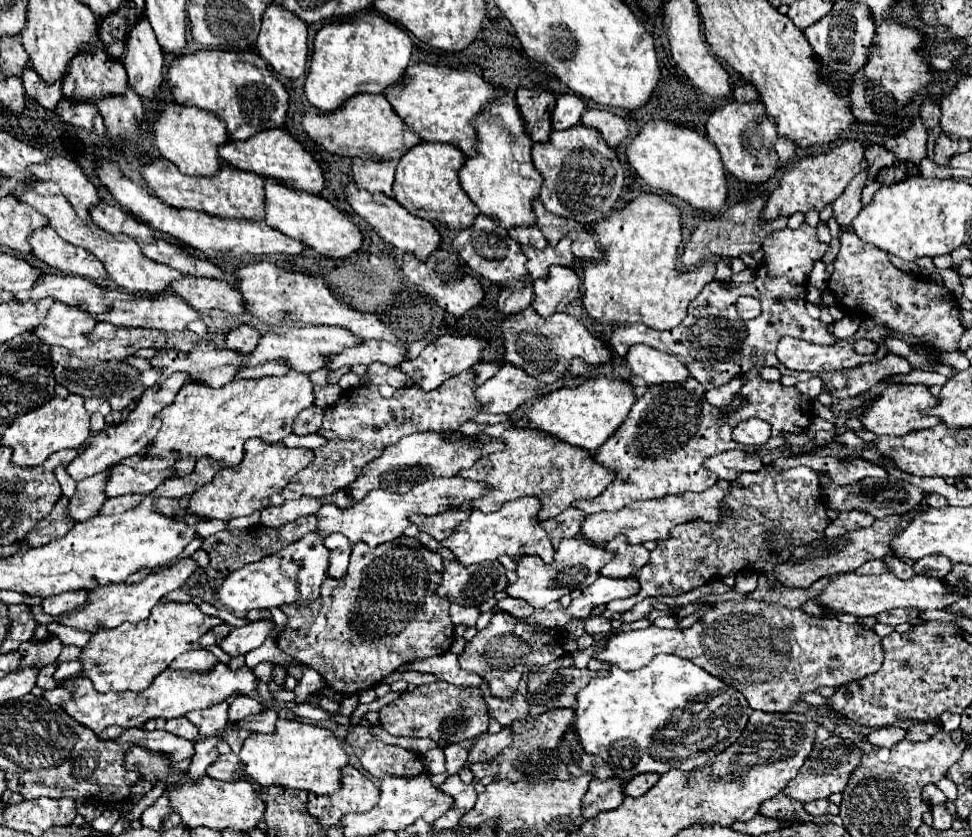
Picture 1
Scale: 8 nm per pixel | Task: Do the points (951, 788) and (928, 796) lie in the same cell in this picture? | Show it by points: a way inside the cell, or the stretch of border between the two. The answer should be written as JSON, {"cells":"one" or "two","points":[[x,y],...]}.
{"cells":"two","points":[[935,783],[936,786],[945,794],[947,801]]}

